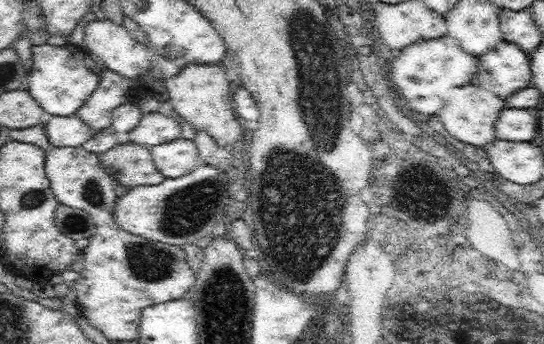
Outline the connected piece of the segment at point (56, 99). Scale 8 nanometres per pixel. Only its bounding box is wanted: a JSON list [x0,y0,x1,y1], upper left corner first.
[25,43,102,117]

